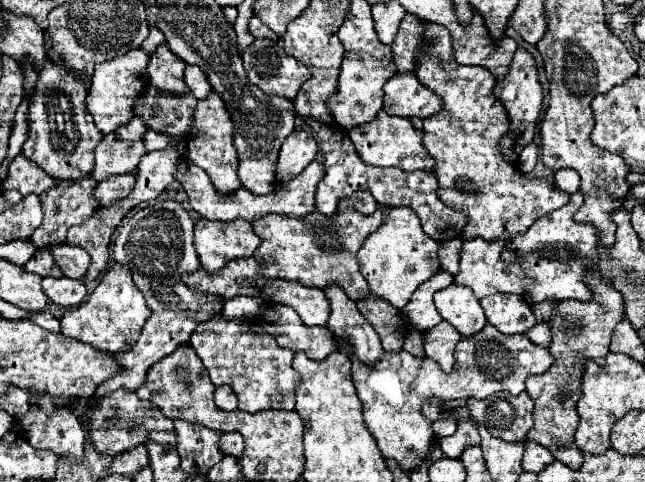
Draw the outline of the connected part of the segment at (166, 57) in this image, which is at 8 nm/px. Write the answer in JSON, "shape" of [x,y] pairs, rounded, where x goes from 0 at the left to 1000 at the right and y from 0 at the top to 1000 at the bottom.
{"shape":[[[251,91],[233,116],[233,141],[229,141],[233,174],[245,191],[260,191],[276,199],[291,195],[288,170],[285,170],[285,141],[288,141],[288,129],[282,129],[257,91]]]}

